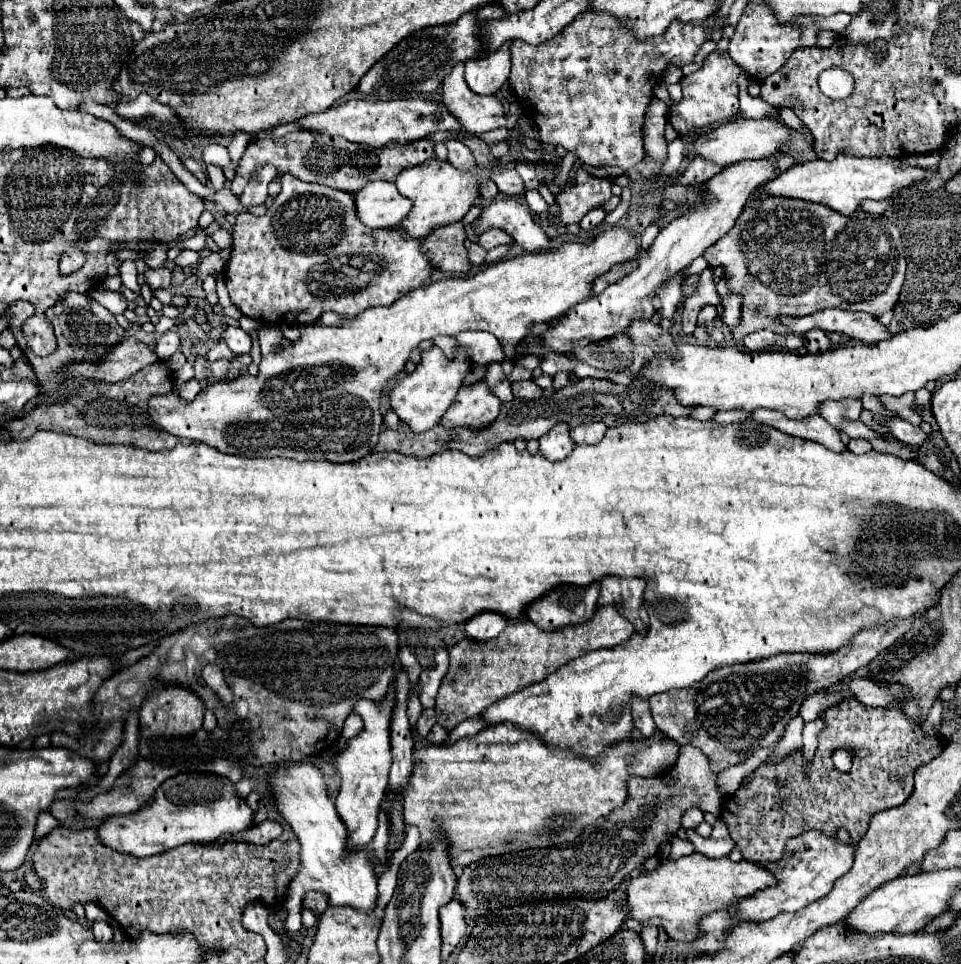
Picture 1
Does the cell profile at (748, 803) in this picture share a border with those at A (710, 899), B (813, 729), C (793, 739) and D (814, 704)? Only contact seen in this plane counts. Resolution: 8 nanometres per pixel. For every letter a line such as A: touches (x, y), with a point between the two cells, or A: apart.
A: touches (752, 861)
B: touches (817, 738)
C: touches (782, 760)
D: touches (831, 706)

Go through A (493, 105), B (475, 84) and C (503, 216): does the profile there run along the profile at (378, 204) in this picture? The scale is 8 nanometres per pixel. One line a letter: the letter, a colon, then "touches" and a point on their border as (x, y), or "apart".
A: apart
B: apart
C: apart

